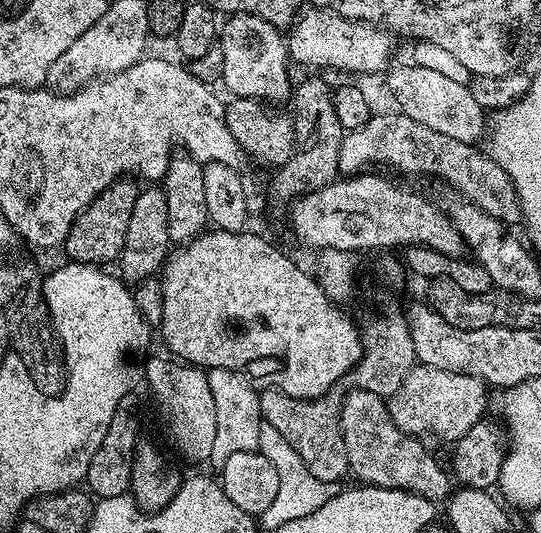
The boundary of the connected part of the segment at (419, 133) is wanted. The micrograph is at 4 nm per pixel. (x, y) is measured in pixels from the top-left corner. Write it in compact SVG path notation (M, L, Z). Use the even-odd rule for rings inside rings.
M378 111L367 123L359 126L359 130L346 131L343 146L339 148L338 173L361 174L372 169L369 168L372 164L386 164L409 176L434 176L437 180L446 180L460 199L471 202L483 210L483 214L491 214L491 218L510 226L522 223L519 194L511 178L507 178L507 170L491 159L488 151L481 149L480 152L480 147L446 138L415 122L415 118L407 118L404 112L392 111Z

